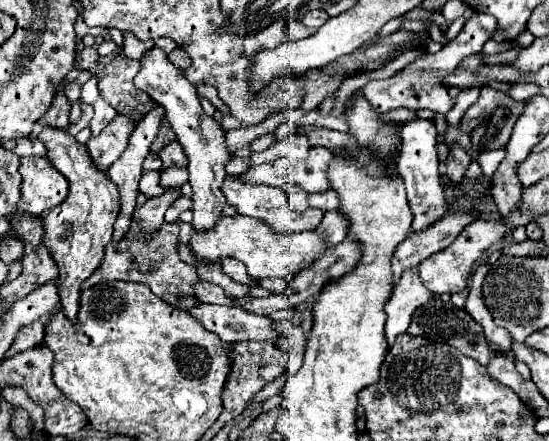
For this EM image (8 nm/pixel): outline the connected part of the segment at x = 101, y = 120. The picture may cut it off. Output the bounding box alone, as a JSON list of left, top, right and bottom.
[90,96,118,136]

